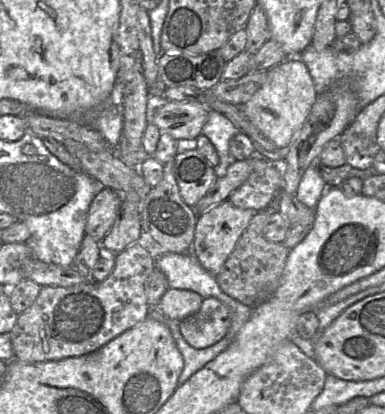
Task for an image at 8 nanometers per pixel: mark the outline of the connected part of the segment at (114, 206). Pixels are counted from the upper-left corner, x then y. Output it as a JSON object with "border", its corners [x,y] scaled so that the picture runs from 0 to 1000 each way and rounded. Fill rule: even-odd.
{"border":[[[257,457],[229,507],[221,565],[262,587],[301,534],[314,488],[317,471],[299,459]]]}

